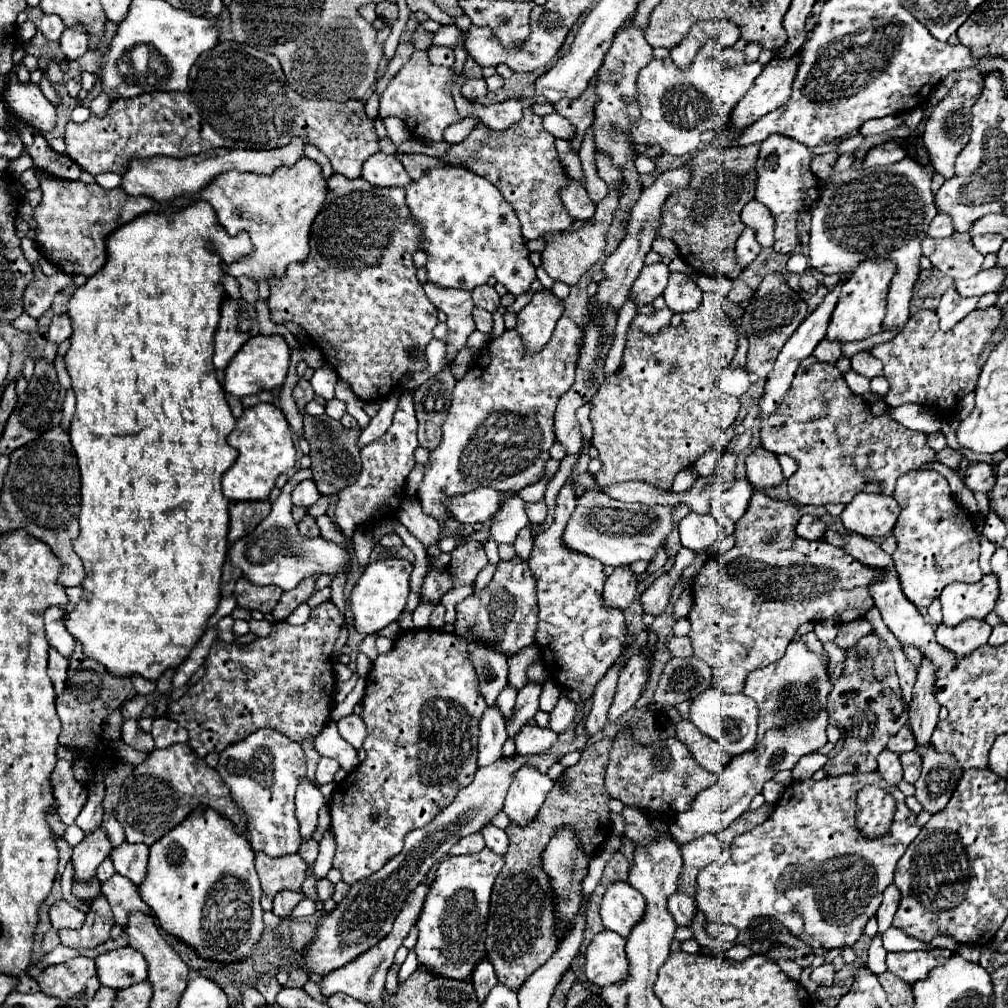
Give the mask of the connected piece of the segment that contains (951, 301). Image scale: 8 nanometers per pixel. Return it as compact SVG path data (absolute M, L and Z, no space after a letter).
M949 287L943 293L941 303L937 307L941 329L949 331L957 321L961 321L967 313L971 313L977 307L977 301L977 297L961 297L953 287Z

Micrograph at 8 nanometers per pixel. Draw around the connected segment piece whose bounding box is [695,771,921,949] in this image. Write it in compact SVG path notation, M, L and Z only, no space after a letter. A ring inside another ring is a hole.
M877 771L867 775L857 773L825 777L821 781L795 781L775 803L775 809L765 823L733 839L729 861L725 861L723 865L711 863L699 871L695 895L697 909L705 913L706 921L733 925L739 931L745 931L751 919L767 915L779 919L791 935L799 937L811 947L841 949L845 945L853 945L861 937L867 919L877 913L881 895L893 881L897 861L901 859L909 843L919 835L919 831L921 827L915 825L915 813L911 813L905 805L905 795L897 787L887 785ZM867 785L883 787L883 791L893 795L897 803L891 829L877 839L865 837L855 827L855 797Z

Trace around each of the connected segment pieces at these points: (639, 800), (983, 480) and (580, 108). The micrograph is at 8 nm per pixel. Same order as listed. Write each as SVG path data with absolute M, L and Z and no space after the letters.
M627 729L619 731L619 739L613 745L607 767L607 791L611 797L621 799L627 805L635 805L637 809L657 811L661 815L673 815L685 811L695 795L709 785L715 783L717 775L705 771L695 763L689 749L679 739L657 741L649 747L633 745L631 733Z
M971 463L965 471L965 485L973 493L989 493L995 485L993 467L989 463Z
M595 77L591 79L591 85L587 87L587 91L581 95L581 99L561 99L557 103L553 103L553 109L557 115L565 117L571 121L571 125L575 127L575 135L571 139L567 139L567 143L571 145L573 153L579 153L585 131L591 127L593 123L593 107L597 103L597 95L593 93L593 85L595 85Z

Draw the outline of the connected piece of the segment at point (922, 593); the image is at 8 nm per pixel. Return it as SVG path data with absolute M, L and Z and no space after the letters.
M909 471L897 479L893 497L901 507L893 529L897 539L893 559L901 589L913 605L927 607L953 581L975 583L983 577L979 569L979 539L971 515L953 499L943 475L937 471Z

